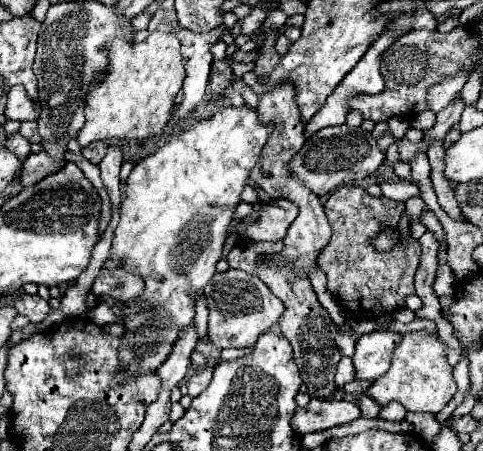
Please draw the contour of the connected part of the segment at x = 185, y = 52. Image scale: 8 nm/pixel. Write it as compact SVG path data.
M160 23L158 31L164 31L164 33L178 37L180 53L186 59L186 63L184 63L186 79L184 79L184 87L182 87L184 101L178 105L178 109L172 115L172 123L178 125L204 99L208 75L210 75L210 65L212 65L210 45L220 41L222 29L216 27L210 33L194 33L194 31L186 31L180 23Z

